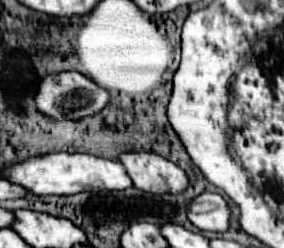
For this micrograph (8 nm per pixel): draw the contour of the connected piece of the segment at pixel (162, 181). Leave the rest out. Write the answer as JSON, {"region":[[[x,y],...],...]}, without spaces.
{"region":[[[123,152],[117,158],[125,164],[125,172],[133,180],[133,186],[153,194],[177,194],[189,184],[187,174],[173,162],[153,152]]]}

